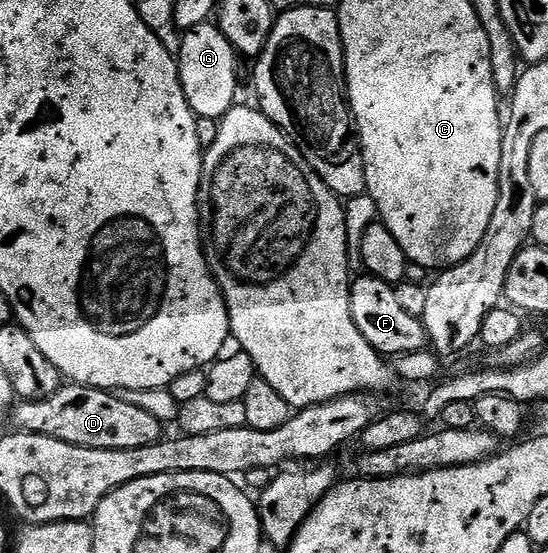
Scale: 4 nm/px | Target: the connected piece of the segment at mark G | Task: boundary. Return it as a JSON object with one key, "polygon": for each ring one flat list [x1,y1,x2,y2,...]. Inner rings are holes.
{"polygon":[[206,23,199,27,191,27,190,29,184,30,180,40,181,48,175,54,177,70,181,76,183,95,187,95,187,103,191,107,191,111,197,114,198,117,206,117,207,119,220,119,224,117,238,100,237,61,239,61,239,54,237,50,224,37,221,28,218,28,213,23]]}

